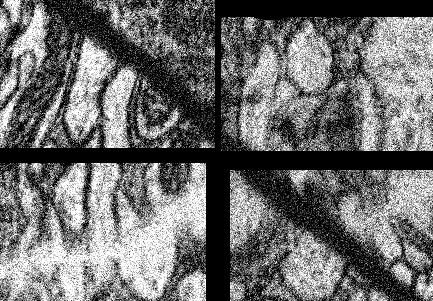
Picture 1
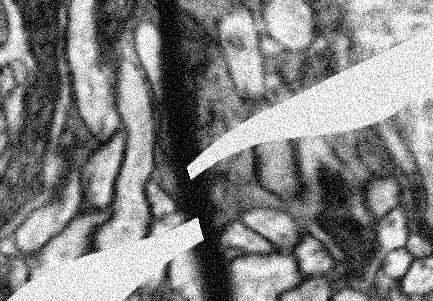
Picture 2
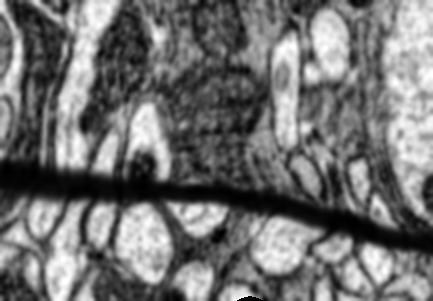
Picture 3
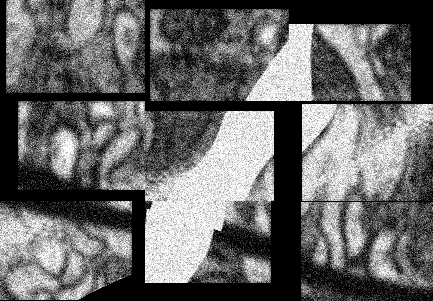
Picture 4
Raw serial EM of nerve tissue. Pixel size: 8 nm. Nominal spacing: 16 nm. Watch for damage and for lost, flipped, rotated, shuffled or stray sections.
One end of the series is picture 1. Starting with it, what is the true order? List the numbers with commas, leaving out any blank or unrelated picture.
1, 2, 3, 4

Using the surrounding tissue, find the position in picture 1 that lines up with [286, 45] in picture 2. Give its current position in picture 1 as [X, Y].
[304, 88]

